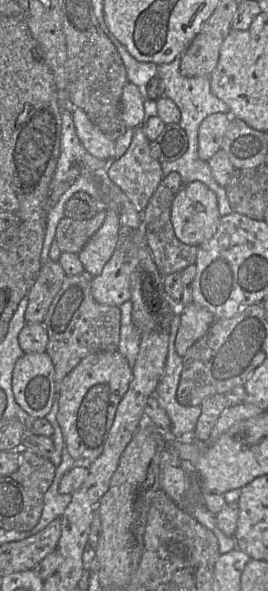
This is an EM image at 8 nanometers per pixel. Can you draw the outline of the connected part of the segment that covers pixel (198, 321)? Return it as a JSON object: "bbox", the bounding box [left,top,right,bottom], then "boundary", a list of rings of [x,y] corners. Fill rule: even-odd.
{"bbox":[175,302,216,357],"boundary":[[[194,302],[180,307],[179,314],[180,324],[175,338],[175,350],[183,357],[188,349],[207,333],[216,319],[211,312]]]}

